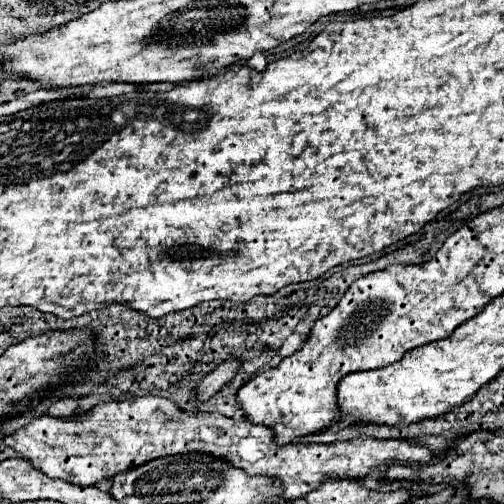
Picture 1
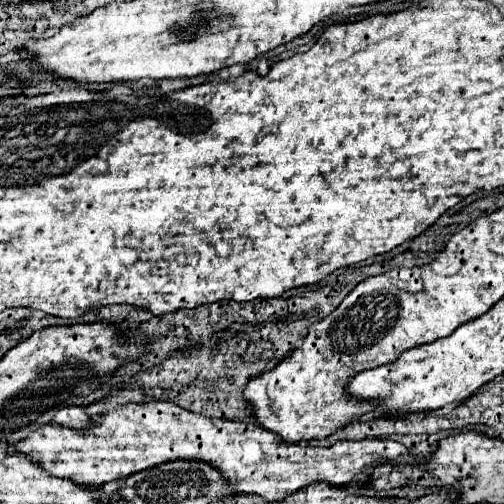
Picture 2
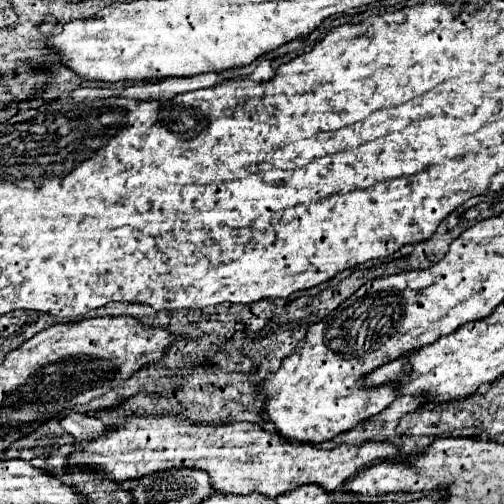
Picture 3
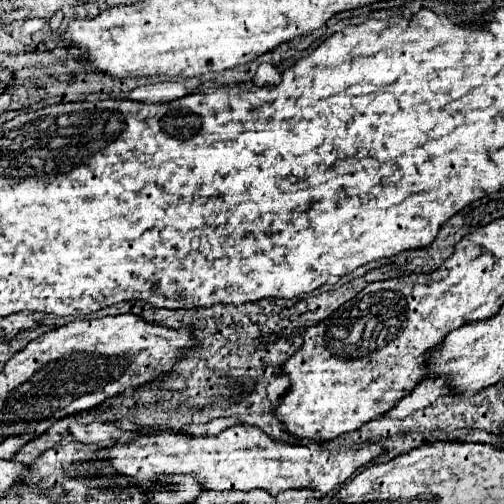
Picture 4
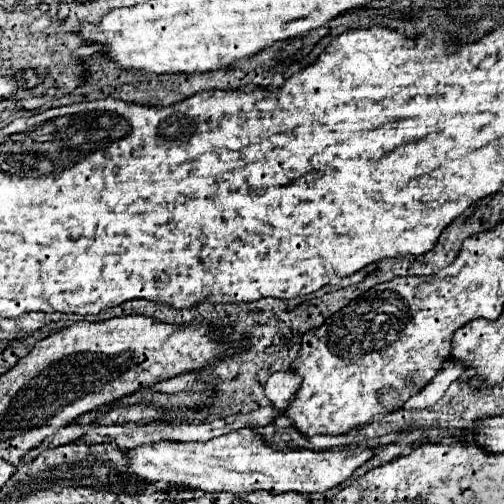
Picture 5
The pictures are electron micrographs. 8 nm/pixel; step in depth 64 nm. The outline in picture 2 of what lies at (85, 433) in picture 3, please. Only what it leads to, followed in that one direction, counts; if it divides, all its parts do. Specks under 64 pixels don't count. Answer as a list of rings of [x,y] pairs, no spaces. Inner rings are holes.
[[[68,406],[68,408],[56,408],[54,420],[60,426],[68,426],[74,430],[88,430],[88,426],[94,424],[94,420],[84,412],[84,408]]]

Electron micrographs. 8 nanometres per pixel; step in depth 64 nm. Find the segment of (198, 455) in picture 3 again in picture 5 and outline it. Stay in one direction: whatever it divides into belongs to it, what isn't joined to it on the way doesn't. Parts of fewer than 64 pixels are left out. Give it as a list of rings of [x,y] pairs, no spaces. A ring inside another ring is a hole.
[[[242,428],[238,432],[230,432],[218,438],[212,438],[208,442],[158,442],[158,444],[144,444],[138,446],[130,452],[126,452],[130,458],[128,472],[136,474],[148,482],[176,482],[190,486],[194,490],[204,490],[204,492],[252,492],[252,490],[268,490],[272,494],[284,494],[284,492],[298,492],[298,494],[312,494],[312,492],[326,492],[340,482],[348,480],[352,472],[362,466],[368,458],[372,458],[374,450],[362,450],[362,452],[336,452],[336,450],[326,450],[326,452],[312,452],[312,450],[284,450],[276,452],[270,446],[266,446],[260,436],[254,436],[252,428]]]

